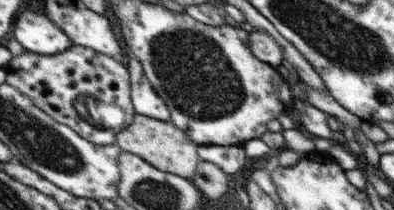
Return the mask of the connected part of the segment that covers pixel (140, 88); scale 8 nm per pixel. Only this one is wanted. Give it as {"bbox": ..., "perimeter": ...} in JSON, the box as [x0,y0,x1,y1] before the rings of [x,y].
{"bbox":[126,56,171,122],"perimeter":[[[131,56],[126,63],[130,73],[130,96],[136,114],[171,122],[167,105],[155,93],[151,82],[145,75],[143,64],[137,59],[137,56]]]}

